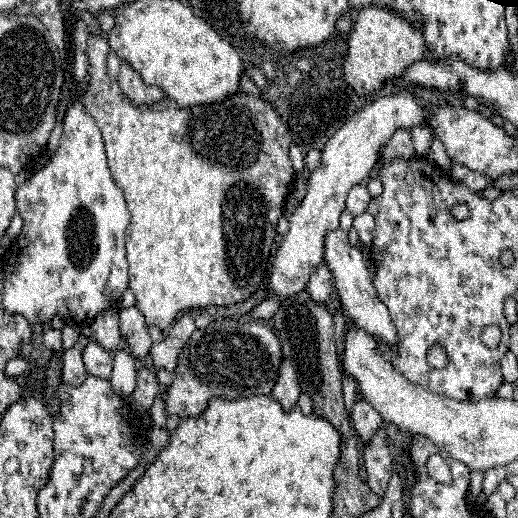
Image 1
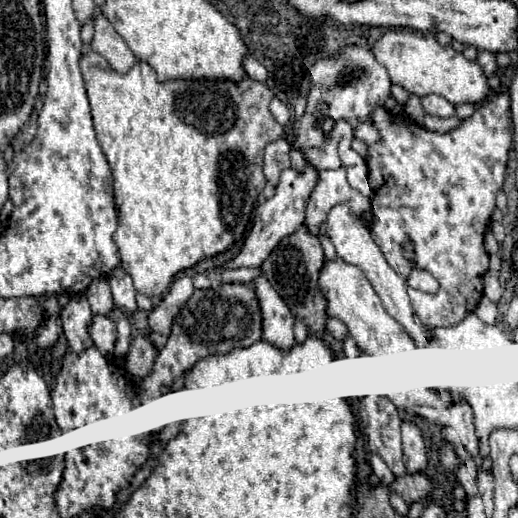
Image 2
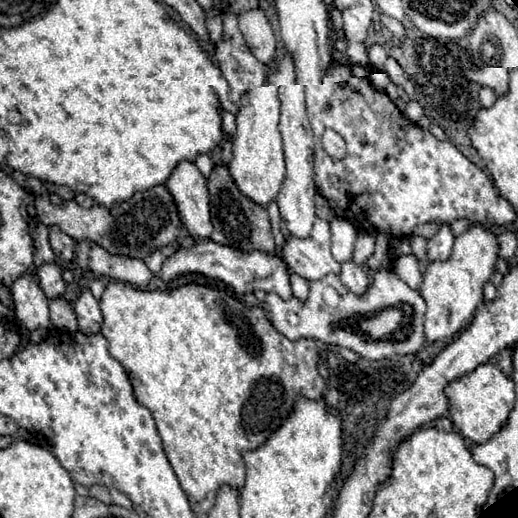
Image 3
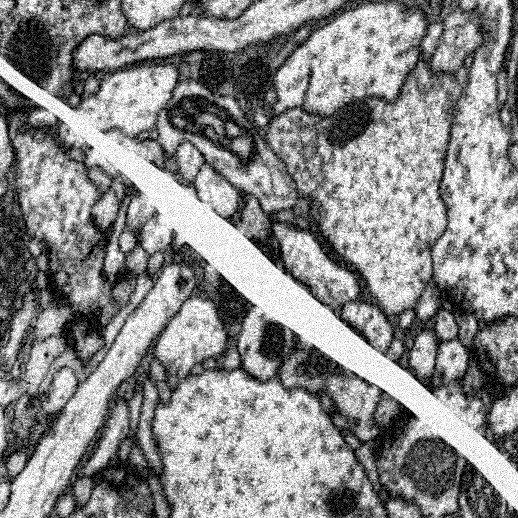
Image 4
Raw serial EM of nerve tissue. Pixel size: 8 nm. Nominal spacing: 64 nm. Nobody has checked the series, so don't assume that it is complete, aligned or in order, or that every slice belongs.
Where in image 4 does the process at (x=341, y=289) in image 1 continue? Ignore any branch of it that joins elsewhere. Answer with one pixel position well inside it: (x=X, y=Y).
(x=32, y=493)

